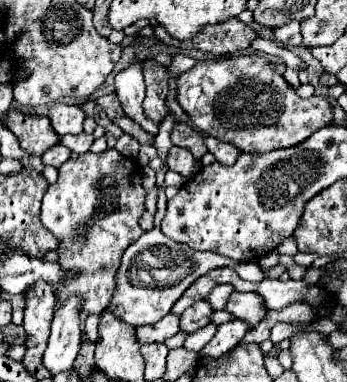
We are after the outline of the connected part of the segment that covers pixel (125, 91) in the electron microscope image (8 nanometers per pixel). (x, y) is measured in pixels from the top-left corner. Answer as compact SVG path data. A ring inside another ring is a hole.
M141 61L131 63L125 71L121 71L115 77L115 89L119 103L129 119L133 119L145 133L151 137L157 135L159 127L157 123L149 121L143 113L143 97L145 97L145 83L143 83L143 71L141 71Z

